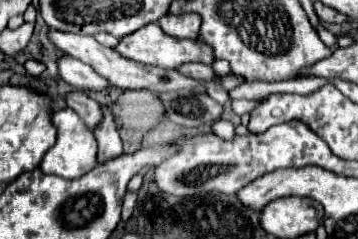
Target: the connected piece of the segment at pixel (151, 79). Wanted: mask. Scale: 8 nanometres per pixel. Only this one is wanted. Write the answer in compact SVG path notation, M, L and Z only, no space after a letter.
M51 32L49 34L51 42L65 54L89 64L93 70L97 70L97 74L101 74L105 80L109 80L113 86L117 88L125 88L125 90L151 90L151 92L171 92L171 90L193 90L197 86L201 86L197 80L191 80L183 74L179 74L177 70L165 70L165 68L157 68L157 66L149 66L149 64L141 64L141 62L133 62L129 58L123 58L121 54L117 54L113 48L105 48L101 44L97 44L91 36L77 36L77 34L67 34L67 32Z

